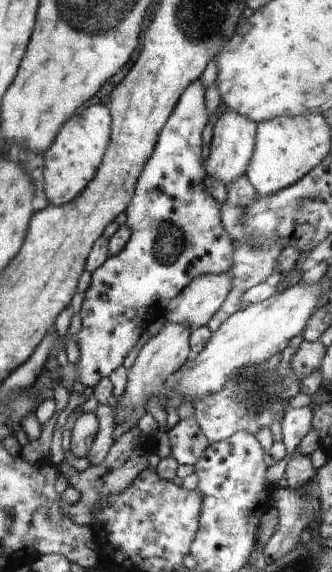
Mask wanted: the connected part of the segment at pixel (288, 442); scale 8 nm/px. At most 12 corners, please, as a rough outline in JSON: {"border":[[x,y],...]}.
{"border":[[309,406],[291,408],[282,417],[280,441],[286,455],[312,429]]}

